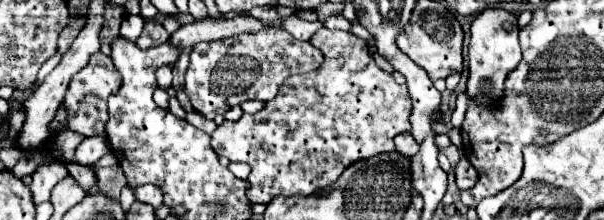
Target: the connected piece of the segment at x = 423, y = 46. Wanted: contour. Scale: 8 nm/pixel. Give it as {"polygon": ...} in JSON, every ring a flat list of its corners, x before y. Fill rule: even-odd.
{"polygon":[[405,26,405,30,399,32,395,42,399,50,405,52,417,66,421,66,433,82,463,70,463,38,437,40,431,34,425,34,423,30,421,36,409,34,409,28]]}

